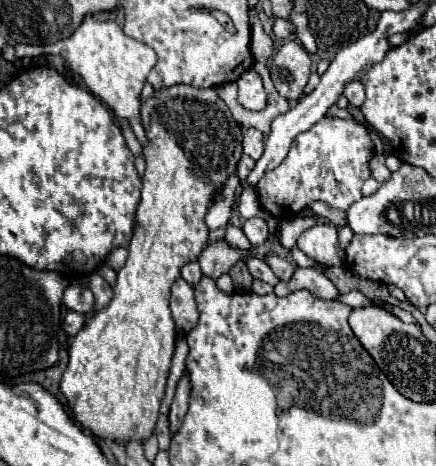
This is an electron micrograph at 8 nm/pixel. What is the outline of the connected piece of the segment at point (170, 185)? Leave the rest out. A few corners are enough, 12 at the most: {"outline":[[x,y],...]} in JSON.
{"outline":[[215,89],[141,99],[145,173],[115,297],[61,391],[145,441],[175,353],[181,267],[243,131]]}

